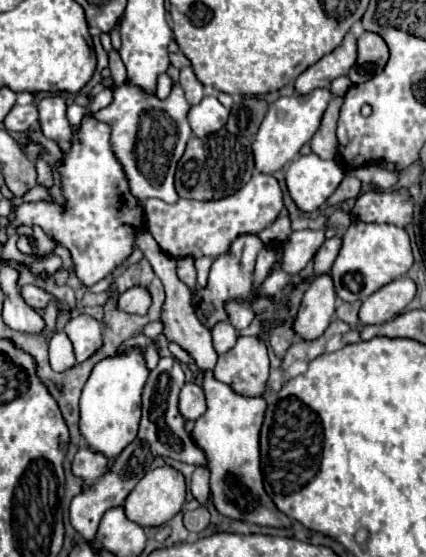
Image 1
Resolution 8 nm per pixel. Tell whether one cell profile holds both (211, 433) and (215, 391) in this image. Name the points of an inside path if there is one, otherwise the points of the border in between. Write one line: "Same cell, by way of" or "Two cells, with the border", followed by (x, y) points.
Same cell, by way of (214, 412)

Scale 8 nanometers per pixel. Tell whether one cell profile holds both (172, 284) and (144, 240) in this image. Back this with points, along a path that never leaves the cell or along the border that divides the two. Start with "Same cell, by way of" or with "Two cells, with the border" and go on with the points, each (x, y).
Same cell, by way of (167, 279)

